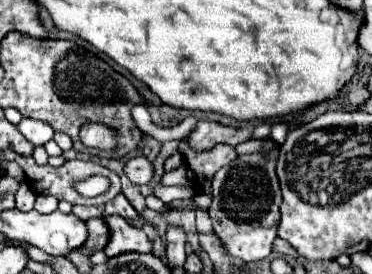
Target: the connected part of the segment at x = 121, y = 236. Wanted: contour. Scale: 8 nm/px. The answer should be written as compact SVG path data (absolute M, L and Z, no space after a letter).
M108 215L104 217L110 229L110 239L108 247L104 247L104 253L108 257L120 255L124 251L140 251L140 253L150 253L152 243L148 241L146 233L140 227L134 227L120 215Z

